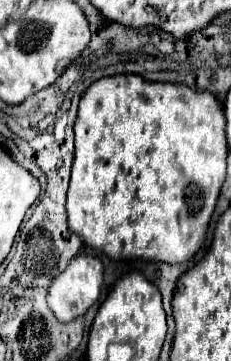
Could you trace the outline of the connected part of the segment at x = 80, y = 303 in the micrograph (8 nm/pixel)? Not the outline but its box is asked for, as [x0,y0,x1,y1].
[47,253,103,321]

